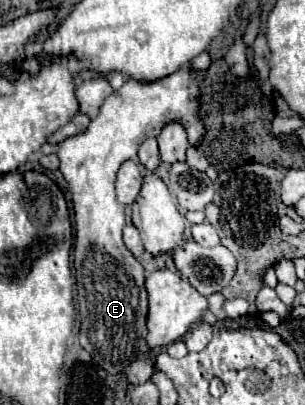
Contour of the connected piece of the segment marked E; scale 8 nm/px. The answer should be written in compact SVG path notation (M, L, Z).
M180 69L170 77L164 77L154 83L138 83L128 79L118 91L114 91L106 103L100 107L96 119L90 121L88 129L80 135L68 137L58 145L60 173L68 181L68 189L72 193L74 205L74 223L76 223L76 239L74 239L74 267L76 267L76 283L78 283L78 309L80 309L80 345L94 357L94 361L104 367L108 373L126 373L132 385L146 383L156 371L150 365L150 349L146 345L146 289L144 289L144 267L134 259L134 255L124 247L122 229L126 221L124 207L116 201L114 181L120 165L128 159L136 159L136 151L146 137L156 137L162 127L170 121L182 121L186 125L188 141L197 145L204 137L204 125L198 117L198 99L200 99L200 83L204 71Z

